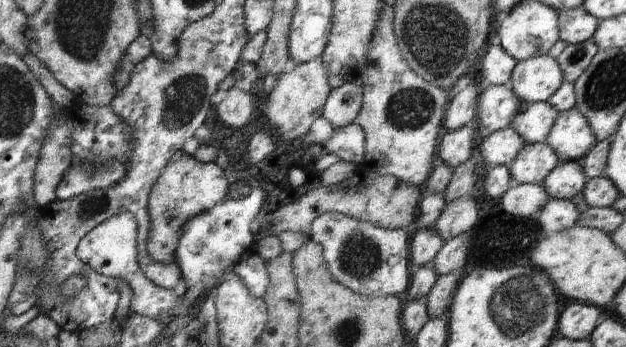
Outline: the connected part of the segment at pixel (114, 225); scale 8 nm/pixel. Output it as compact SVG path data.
M122 212L104 220L99 226L91 229L77 247L77 256L99 274L122 280L132 290L130 308L143 316L157 320L161 315L170 314L177 296L172 290L164 289L148 278L140 269L137 253L137 223L131 213Z

